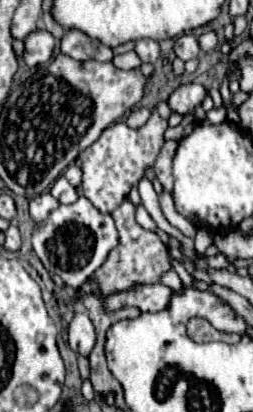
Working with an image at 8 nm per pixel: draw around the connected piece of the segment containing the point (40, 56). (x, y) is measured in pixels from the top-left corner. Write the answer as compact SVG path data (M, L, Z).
M35 30L25 38L25 64L27 66L37 66L45 64L53 56L53 46L55 38L47 30Z

